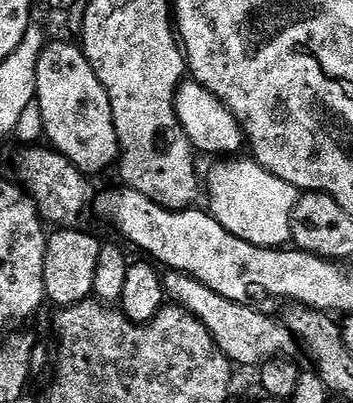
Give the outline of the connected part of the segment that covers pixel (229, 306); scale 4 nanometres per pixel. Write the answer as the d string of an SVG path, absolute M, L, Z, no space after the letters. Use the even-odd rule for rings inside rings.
M168 272L163 275L163 281L165 295L175 305L184 306L195 318L202 320L202 324L206 324L206 330L214 336L218 348L222 348L224 355L237 367L259 368L265 362L277 358L292 358L295 350L298 350L298 339L288 331L279 317L271 318L260 311L263 309L248 302L226 300L226 296L218 296L218 292L206 288L206 284L185 274Z

